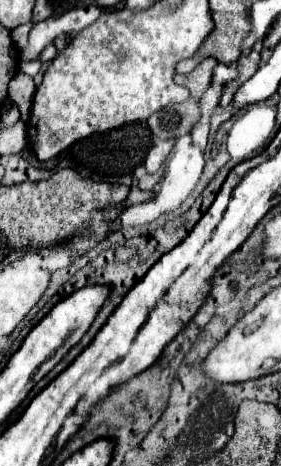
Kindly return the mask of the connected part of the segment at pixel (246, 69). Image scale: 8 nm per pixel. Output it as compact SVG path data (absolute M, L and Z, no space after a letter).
M252 48L248 54L242 54L240 56L238 66L236 66L238 76L224 86L224 92L222 92L222 98L220 98L220 106L226 108L232 102L234 92L258 70L258 66L260 66L260 48Z

